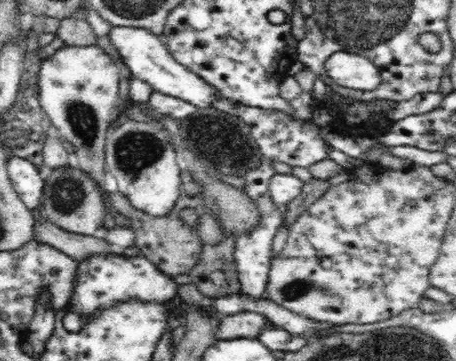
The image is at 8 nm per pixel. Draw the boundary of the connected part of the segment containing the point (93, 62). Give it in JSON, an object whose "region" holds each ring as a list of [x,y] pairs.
{"region":[[[96,43],[67,46],[41,64],[38,97],[47,118],[59,129],[62,140],[73,146],[79,167],[102,187],[106,172],[105,142],[120,98],[117,64]]]}

